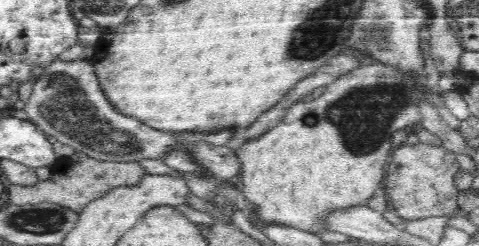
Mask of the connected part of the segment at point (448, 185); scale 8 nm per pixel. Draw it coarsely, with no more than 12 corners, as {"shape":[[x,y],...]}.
{"shape":[[422,142],[390,155],[382,188],[400,218],[458,208],[454,152]]}

